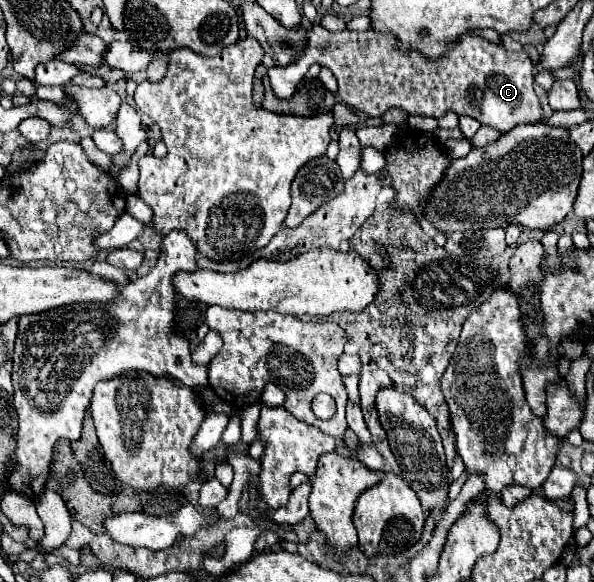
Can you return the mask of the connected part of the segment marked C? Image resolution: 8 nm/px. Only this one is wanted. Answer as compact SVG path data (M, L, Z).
M314 25L314 29L308 33L308 45L304 49L304 55L288 65L288 67L272 67L268 69L270 85L276 97L288 99L296 91L300 79L306 75L310 63L320 63L322 67L328 67L336 79L338 79L338 95L340 99L356 109L366 113L368 117L380 117L390 107L400 107L408 111L410 115L422 115L422 117L442 117L446 111L456 111L458 115L468 115L480 121L482 125L488 125L500 133L508 133L516 125L524 123L540 123L544 119L542 105L538 95L534 93L534 65L530 57L524 51L506 51L500 45L494 45L482 37L464 35L460 41L452 41L448 45L448 51L436 59L426 57L424 53L418 53L416 47L410 47L408 51L400 49L400 39L394 33L380 33L380 31L328 31L322 25Z

